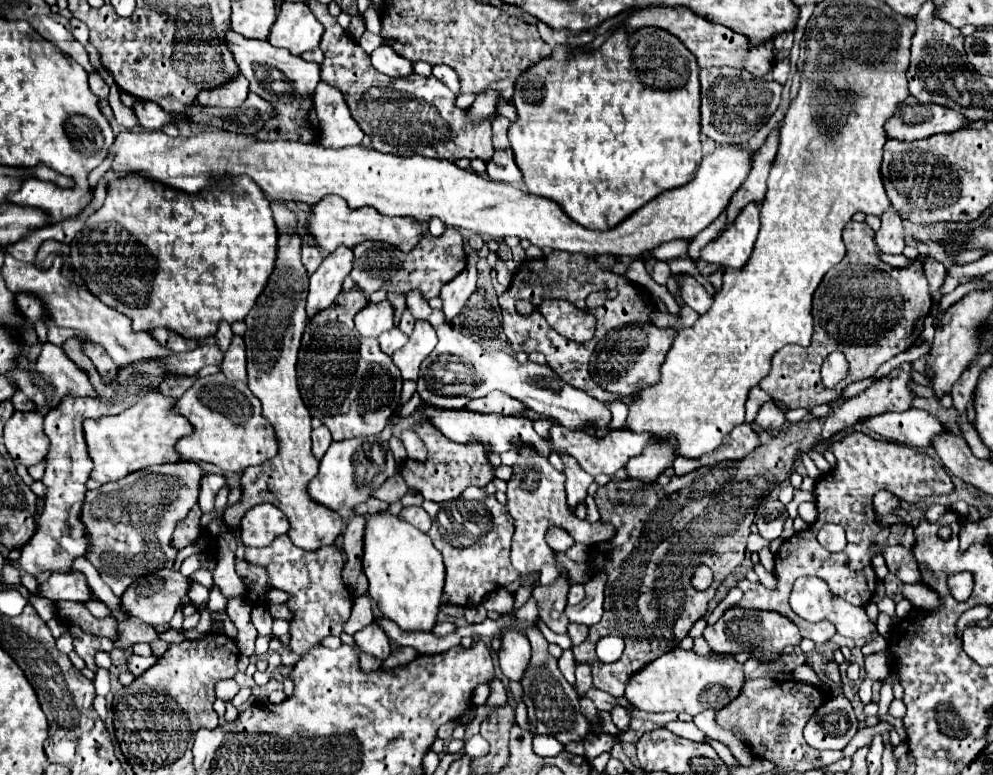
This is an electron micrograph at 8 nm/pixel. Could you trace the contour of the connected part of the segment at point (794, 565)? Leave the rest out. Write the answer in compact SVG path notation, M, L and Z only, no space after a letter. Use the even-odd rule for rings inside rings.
M853 430L853 432L847 432L841 440L831 442L829 450L835 454L837 466L815 482L815 506L819 510L819 516L807 530L793 534L789 540L785 540L781 544L779 552L775 554L773 574L777 572L777 576L775 576L777 588L769 590L769 588L761 586L759 582L749 582L747 578L743 578L737 582L737 588L743 592L743 598L735 604L737 608L775 610L775 612L787 616L789 620L793 620L799 626L801 636L813 640L815 644L829 642L835 634L835 628L827 620L805 622L803 618L799 618L799 616L795 616L794 612L791 612L791 608L787 604L787 594L791 592L791 586L795 580L803 574L825 578L833 596L847 600L849 604L855 604L855 606L865 606L877 588L875 570L871 566L871 558L875 556L873 546L883 550L887 544L887 538L891 534L891 526L885 526L875 518L875 512L873 512L875 492L889 490L895 496L903 498L905 502L915 504L915 502L923 502L925 498L931 498L931 496L947 496L955 490L951 476L943 470L943 466L913 446L877 440L859 430ZM825 522L835 522L845 528L845 532L847 532L845 550L833 554L829 550L823 550L823 546L819 546L815 534Z

